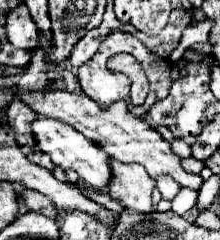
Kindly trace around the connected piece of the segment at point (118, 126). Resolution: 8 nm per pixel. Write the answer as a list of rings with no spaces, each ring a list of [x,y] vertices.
[[[17,91],[17,97],[29,105],[33,111],[43,113],[47,117],[57,117],[69,125],[73,125],[79,133],[83,133],[89,141],[95,141],[95,145],[101,145],[109,153],[109,157],[121,161],[121,163],[139,163],[147,169],[147,173],[157,179],[159,175],[171,175],[181,187],[189,189],[199,189],[201,187],[201,177],[191,175],[183,171],[179,157],[171,151],[169,143],[153,129],[149,127],[143,119],[135,117],[127,109],[127,101],[117,101],[109,109],[101,109],[91,97],[83,93],[69,93],[69,91]]]

